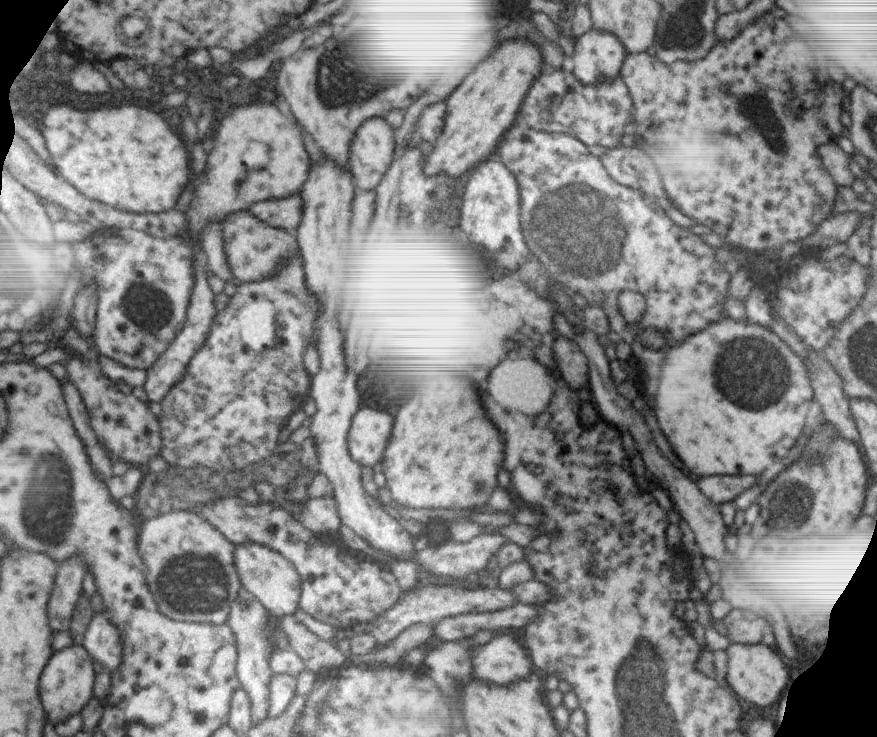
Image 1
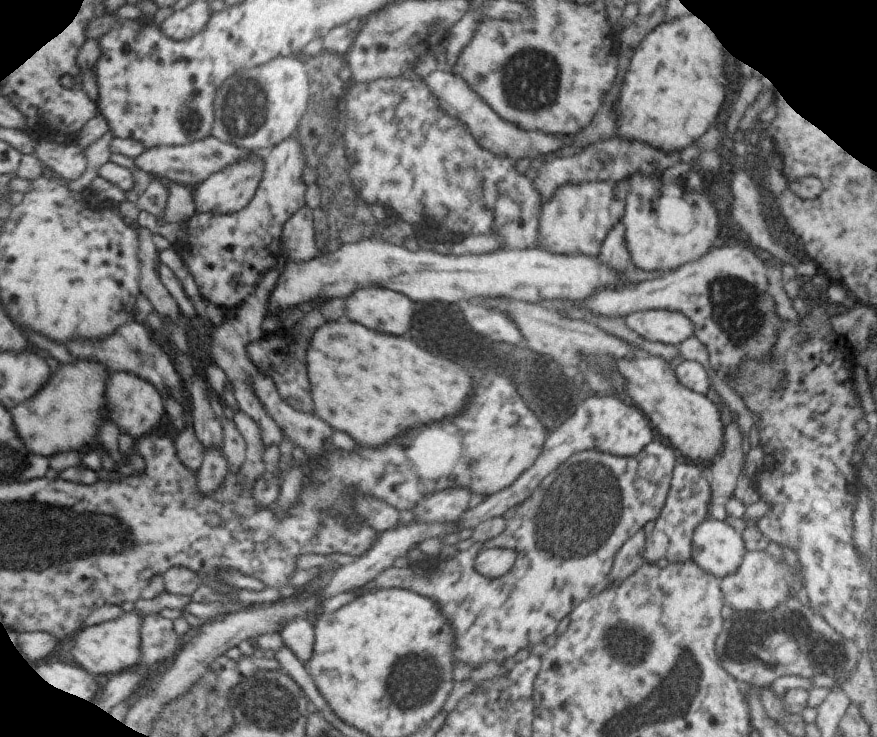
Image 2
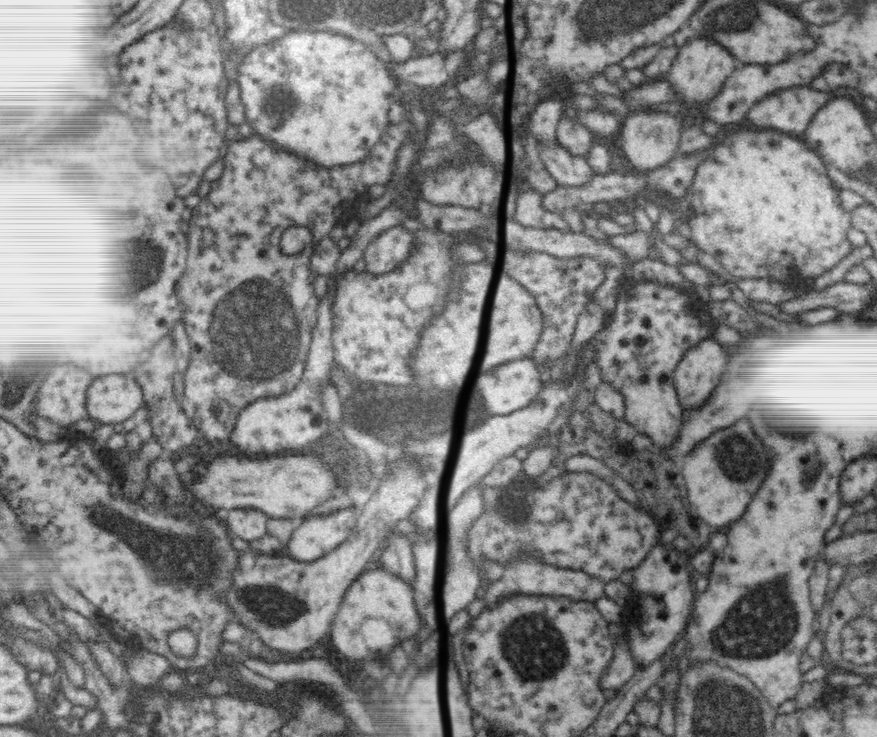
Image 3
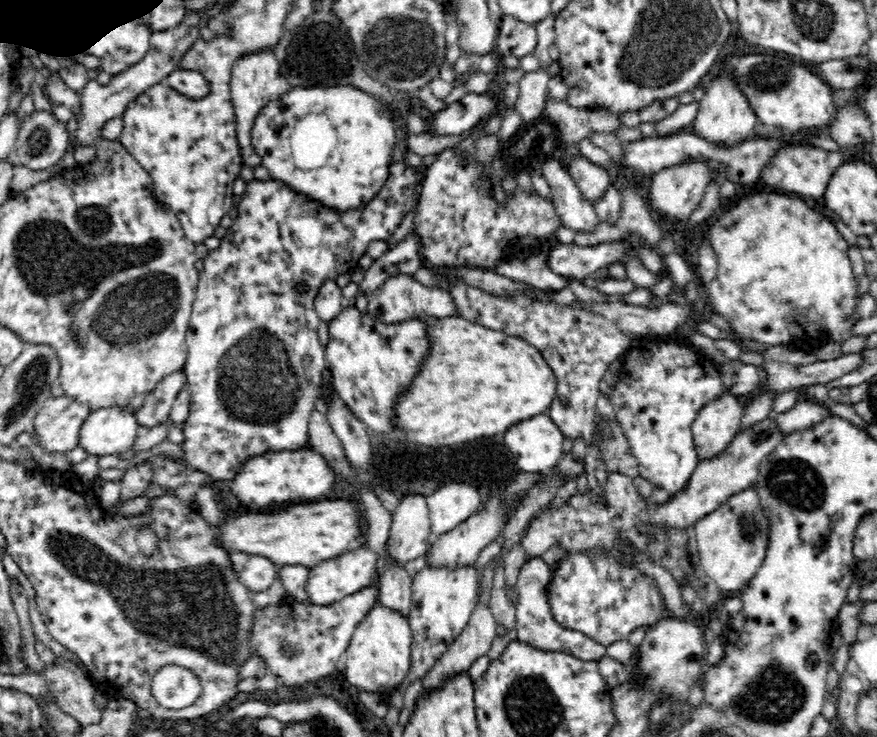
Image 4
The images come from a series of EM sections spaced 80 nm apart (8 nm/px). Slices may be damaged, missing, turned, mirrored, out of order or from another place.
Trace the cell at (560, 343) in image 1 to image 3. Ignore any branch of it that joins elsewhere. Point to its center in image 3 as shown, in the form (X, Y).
(393, 248)

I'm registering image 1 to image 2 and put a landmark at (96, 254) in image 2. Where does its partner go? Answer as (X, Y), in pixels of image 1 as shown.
(368, 711)

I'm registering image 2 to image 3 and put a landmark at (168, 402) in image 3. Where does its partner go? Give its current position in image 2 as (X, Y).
(676, 506)

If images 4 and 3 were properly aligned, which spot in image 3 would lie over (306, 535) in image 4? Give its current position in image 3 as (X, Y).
(296, 489)

